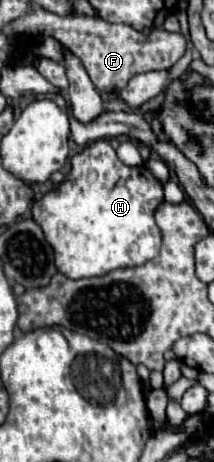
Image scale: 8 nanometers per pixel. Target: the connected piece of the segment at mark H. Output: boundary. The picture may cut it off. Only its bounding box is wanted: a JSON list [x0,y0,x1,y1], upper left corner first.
[32,140,164,278]

